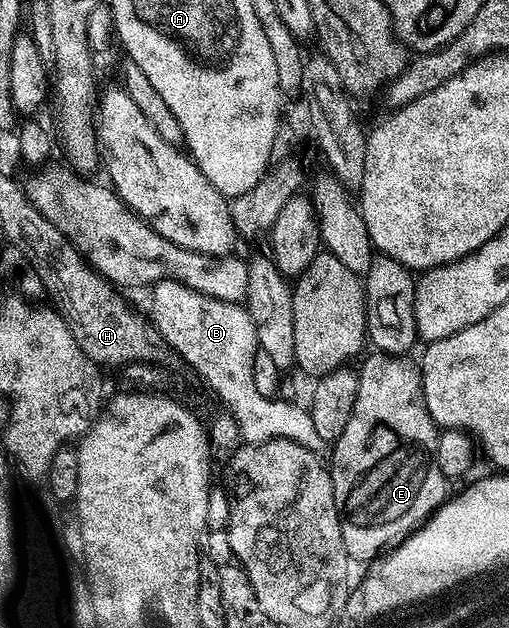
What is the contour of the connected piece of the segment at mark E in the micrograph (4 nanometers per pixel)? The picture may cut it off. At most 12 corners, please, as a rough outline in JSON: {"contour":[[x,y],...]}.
{"contour":[[407,356],[363,358],[331,446],[344,551],[377,560],[449,496]]}

